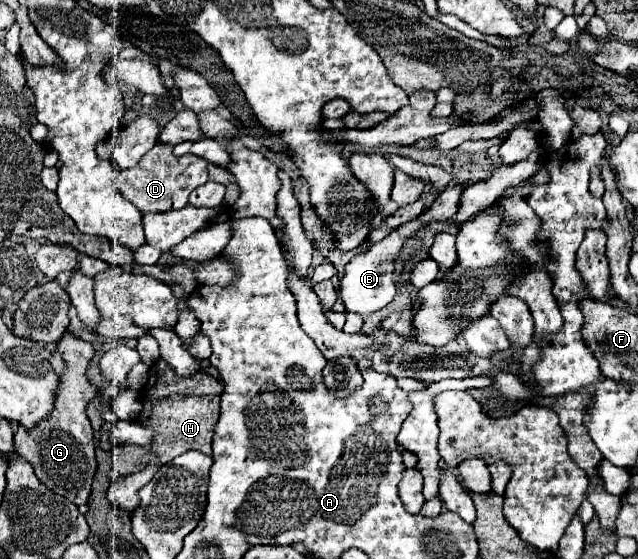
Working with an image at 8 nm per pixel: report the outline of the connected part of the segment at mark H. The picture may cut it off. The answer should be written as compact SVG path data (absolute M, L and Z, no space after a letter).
M159 359L149 369L149 379L141 389L143 411L137 415L137 421L149 425L155 433L153 449L157 451L157 463L169 463L185 451L201 451L211 455L213 427L219 421L219 397L223 393L223 381L199 371L191 379L179 379L171 365L165 359Z

